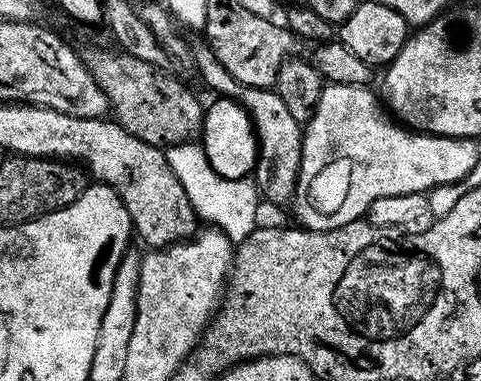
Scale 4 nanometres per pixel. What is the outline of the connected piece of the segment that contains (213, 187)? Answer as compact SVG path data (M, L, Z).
M187 140L183 143L175 143L167 149L166 159L172 172L176 173L176 178L180 180L180 184L184 185L184 190L188 194L189 202L194 208L195 214L205 223L212 225L215 229L219 229L231 240L231 243L237 244L257 229L258 219L258 194L260 198L260 190L249 177L239 178L236 181L228 181L222 179L219 174L207 164L206 153L201 143Z

